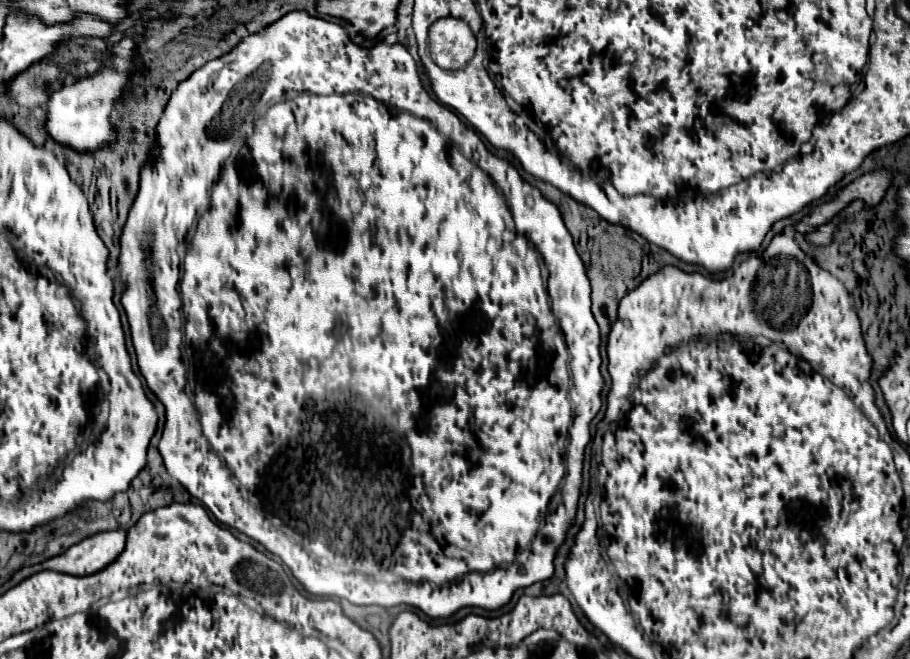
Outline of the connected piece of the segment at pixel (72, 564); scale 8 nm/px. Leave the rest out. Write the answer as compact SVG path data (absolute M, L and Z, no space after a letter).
M124 530L100 532L94 536L88 536L86 540L74 544L70 550L66 550L64 554L60 554L56 558L46 560L44 564L36 564L36 566L18 570L10 578L10 588L14 588L16 584L20 584L22 580L26 580L28 576L32 576L40 570L60 570L60 572L66 572L72 576L96 574L96 572L104 570L106 566L110 566L118 558L118 554L122 554L124 542L126 542Z

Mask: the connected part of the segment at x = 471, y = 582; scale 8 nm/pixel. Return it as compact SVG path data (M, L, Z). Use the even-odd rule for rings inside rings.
M292 10L292 12L288 12L288 14L284 14L284 16L282 16L282 18L280 18L280 20L276 20L276 22L272 22L272 24L268 24L268 26L266 26L266 28L262 28L262 30L260 30L260 32L256 32L256 34L250 34L250 36L248 36L248 38L244 38L244 40L242 40L242 42L240 42L240 44L236 44L236 46L234 46L234 50L230 50L230 52L228 52L228 54L224 54L224 56L222 56L222 58L216 58L216 60L210 60L210 62L206 62L206 64L204 64L204 66L202 66L202 68L198 68L198 70L196 70L196 72L194 72L194 74L192 74L192 76L190 76L190 78L186 78L186 80L182 80L182 82L180 82L180 84L178 84L178 88L176 88L176 90L174 90L174 92L172 92L172 98L170 98L170 102L168 102L168 106L166 106L166 108L164 108L164 114L162 114L162 118L160 118L160 122L158 122L158 126L156 126L156 142L154 142L154 146L152 146L152 148L150 148L150 160L148 160L148 162L146 162L146 164L144 164L144 166L142 166L142 172L140 172L140 190L138 190L138 194L136 194L136 200L134 200L134 204L132 204L132 208L130 208L130 212L128 212L128 220L126 220L126 224L124 224L124 228L122 228L122 236L120 236L120 256L118 256L118 268L120 268L120 278L122 278L122 282L124 282L124 290L122 290L122 298L120 298L120 304L122 304L122 308L124 308L124 312L126 312L126 316L128 316L128 324L130 324L130 334L132 334L132 344L134 344L134 350L136 350L136 360L138 360L138 368L140 368L140 374L142 374L142 376L144 376L144 380L146 380L146 384L148 384L148 388L150 388L150 390L152 390L152 392L154 392L154 396L156 396L156 398L158 398L158 400L160 400L160 402L162 402L162 404L164 404L164 410L166 410L166 422L164 422L164 432L162 432L162 438L160 438L160 442L158 442L158 452L160 452L160 454L162 454L162 460L164 460L164 466L166 466L166 470L168 470L168 472L170 472L170 474L172 474L172 476L174 476L174 478L176 478L176 480L178 480L178 482L180 482L180 484L182 484L182 486L184 486L184 488L186 488L186 490L188 490L188 492L190 492L190 494L192 494L192 496L194 496L194 498L198 498L198 500L200 500L200 502L202 502L202 504L204 504L204 506L206 506L206 508L208 508L208 510L210 510L210 512L212 512L212 514L214 514L214 518L216 518L216 520L218 520L218 522L220 522L220 524L226 524L226 526L232 526L232 528L236 528L236 530L240 530L240 532L242 532L242 534L246 534L246 536L248 536L248 538L252 538L252 540L256 540L256 542L260 542L260 544L262 544L262 546L264 546L264 548L266 548L266 550L268 550L268 552L272 552L272 554L276 554L276 556L278 556L278 558L280 558L280 560L282 560L282 562L284 562L284 564L286 564L286 566L288 566L288 568L290 568L290 570L292 570L292 574L294 574L294 578L296 578L296 580L298 580L298 582L300 582L300 584L302 584L302 586L304 586L304 590L306 590L306 592L310 592L310 594L316 594L316 596L336 596L336 598L342 598L342 600L348 600L348 602L350 602L350 604L356 604L356 606L382 606L382 608L392 608L392 606L400 606L400 604L408 604L408 606L414 606L414 608L418 608L418 610L422 610L422 612L424 612L424 614L426 614L426 616L430 616L430 618L450 618L450 616L452 616L452 614L456 614L456 612L458 612L458 610L460 610L460 608L466 608L466 606L472 606L472 608L484 608L484 610L498 610L498 608L502 608L502 606L504 606L504 604L508 604L508 602L510 602L510 600L512 600L512 596L514 596L514 592L516 592L516 590L520 590L520 588L528 588L528 586L532 586L532 584L534 584L534 582L542 582L542 580L548 580L548 578L550 578L550 576L552 576L552 574L554 574L554 558L556 558L556 550L558 550L558 548L560 548L560 546L562 546L562 544L564 544L564 540L566 540L566 532L568 532L568 530L570 530L570 526L572 526L572 524L574 524L574 518L576 518L576 508L578 508L578 494L580 494L580 484L582 484L582 464L584 464L584 448L586 448L586 444L588 444L588 442L590 442L590 430L588 430L588 424L590 424L590 422L592 422L592 418L594 418L594 416L596 416L596 414L598 414L598 412L600 412L600 408L602 408L602 398L600 398L600 392L602 392L602 388L604 388L604 378L602 378L602 372L600 372L600 366L602 366L602 358L600 358L600 328L598 328L598 324L596 324L596 320L594 320L594 316L592 316L592 310L590 310L590 304L592 304L592 300L590 300L590 280L588 280L588 276L586 276L586 268L584 268L584 262L582 262L582 258L580 258L580 256L578 256L578 252L576 252L576 248L574 248L574 240L572 240L572 236L570 236L570 232L568 232L568 230L566 230L566 226L564 226L564 220L562 220L562 214L560 214L560 210L558 210L558 208L556 208L556 204L552 204L552 202L548 202L548 200L546 200L546 198L544 198L544 196L542 196L542 194L540 194L540 190L538 190L538 188L534 188L534 186L530 186L530 184L528 184L528 182L526 182L526 180L522 180L522 178L520 178L520 174L518 174L518 170L516 170L516 168L514 168L514 166L512 166L512 164L510 164L510 162L508 162L508 160L502 160L502 158L498 158L498 156L492 156L492 154L490 154L490 152L488 152L488 150L486 150L486 146L484 146L484 142L482 142L482 140L480 140L480 136L478 136L478 134L476 134L476 132L472 132L472 130L466 130L466 124L462 124L462 122L460 122L460 120L458 120L458 122L456 122L456 120L454 120L454 116L456 116L456 114L454 114L454 112L450 112L450 110L446 110L446 106L442 106L442 104L440 104L440 102L436 102L436 100L434 100L434 98L432 98L432 96L430 96L430 94L428 94L428 92L426 92L426 90L424 90L424 86L422 86L422 82L420 82L420 76L418 76L418 70L416 70L416 62L414 62L414 58L412 58L412 56L410 56L410 52L408 52L408 50L406 50L406 46L402 46L402 44L388 44L388 42L386 42L386 40L380 40L380 42L378 42L378 44L374 44L374 46L372 46L372 48L362 48L362 46L356 46L356 44L354 44L354 42L352 42L352 40L350 40L350 36L348 36L348 32L346 32L346 28L344 28L344 26L340 26L340 24L336 24L336 22L328 22L328 20L324 20L324 18L318 18L318 16L310 16L310 14L308 14L308 12L306 12L306 10ZM240 116L246 116L246 120L252 120L252 124L254 124L254 128L252 128L252 136L248 136L248 138L246 138L246 146L244 146L244 148L234 148L234 150L232 150L232 156L230 156L230 160L228 160L228 164L226 164L226 170L220 170L220 180L218 180L218 182L216 182L216 184L214 184L214 188L212 188L212 196L210 196L210 208L208 208L208 210L206 210L206 212L204 212L204 214L202 214L202 216L200 216L200 218L198 218L198 224L196 224L196 232L194 232L194 236L192 236L192 238L190 238L190 240L188 240L188 246L186 246L186 258L184 258L184 264L182 264L182 268L184 268L184 272L182 272L182 280L180 280L180 286L178 286L178 278L180 278L180 256L178 256L178 254L176 254L176 252L178 252L178 244L182 244L182 242L184 242L184 240L186 240L186 236L188 236L188 230L190 230L190 228L192 228L192 224L194 224L194 222L196 222L196 212L198 212L198 206L200 206L200 200L198 200L198 196L208 196L208 192L210 192L210 174L212 174L212 172L210 172L210 156L212 156L212 154L210 154L210 136L226 136L226 132L224 132L224 134L212 134L212 132L222 132L222 126L226 126L226 120L236 120L236 118L238 118L238 120L240 120ZM444 134L446 134L446 136L448 136L448 138L450 138L450 140L452 140L452 142L454 142L454 144L456 144L456 146L458 146L458 150L460 150L460 152L462 152L462 154L464 154L464 156L470 156L470 158L472 158L472 160L474 160L474 162L476 162L476 164L478 164L478 166L480 166L480 168L482 168L482 170L480 170L480 168L478 168L478 166L476 166L476 164L474 164L474 162L472 162L472 160L468 160L468 158L464 158L464 156L462 156L462 154L460 154L460 152L458 152L458 150L456 150L456 148L454 148L454 146L452 146L452 142L448 142L448 138L444 138ZM524 236L528 236L528 240L530 240L530 242L532 242L532 244L534 244L534 246L536 246L536 250L538 250L538 252L540 252L540 254L542 254L542 258L544 258L544 262L546 262L546 268L548 268L548 272L550 272L550 278L548 278L548 288L544 288L544 284L542 284L542 278L540 278L540 266L538 266L538 252L536 252L536 250L534 250L534 246L532 246L532 244L530 244L530 242L528 242L528 240L526 240L526 238L524 238ZM538 318L550 318L550 324L556 324L556 326L558 326L558 328L560 328L560 326L562 326L562 332L564 332L564 334L560 334L560 332L558 332L558 330L556 330L556 334L554 334L554 332L552 332L552 340L554 340L554 336L556 336L556 344L554 344L554 342L552 342L552 344L550 344L550 336L544 336L544 334L542 334L542 332L540 332L540 330L538 330ZM183 337L184 337L184 344L186 344L186 348L188 348L188 350L190 350L190 352L194 352L194 360L192 360L192 354L190 354L190 364L192 364L192 370L190 370L190 374L188 374L188 380L187 380L187 376L186 376L186 373L187 373L187 370L186 370L186 367L185 367L185 365L184 365L184 362L183 362L183 354L180 354L180 352L181 352L181 353L182 353L182 352L183 352L183 350L182 350L182 346L183 346L183 339L182 339L182 338L183 338ZM570 356L572 356L572 362L570 362L570 368L572 368L572 374L574 374L574 386L572 386L572 390L570 390L570 370L568 370L568 360L570 360ZM187 382L188 382L188 384L190 384L190 390L192 390L192 392L187 392L187 391L186 391L186 390L185 390L185 389L186 389L186 386L187 386ZM428 426L464 426L464 430L428 430ZM232 476L234 476L234 478L236 478L236 482L238 482L238 484L240 484L240 490L244 490L244 492L246 492L246 500L248 500L248 502L250 502L250 504L252 504L252 506L250 506L250 504L248 504L248 502L244 502L244 498L242 498L242 494L240 494L240 490L238 490L238 486L236 486L236 482L234 482L234 478L232 478ZM562 478L564 478L564 484L563 484L563 485L562 485L562 487L561 487L561 490L560 490L560 493L561 493L561 502L560 502L560 506L558 506L558 508L556 508L556 510L554 510L554 512L552 512L552 514L550 514L550 516L548 516L548 518L546 518L546 514L548 514L548 506L550 506L550 500L552 500L552 496L554 496L554 494L556 494L556 492L558 492L558 488L560 488L560 482L562 482ZM534 536L536 536L536 538L538 538L538 540L548 540L548 543L546 543L546 544L542 544L542 546L546 546L546 550L543 550L543 552L542 552L542 553L541 553L541 554L536 554L536 538L534 538ZM312 540L320 540L320 542L322 542L322 544L324 544L324 546L326 546L326 548L328 548L328 550L330 550L330 552L332 552L332 554L334 554L334 556L336 556L336 562L334 562L334 566L336 566L336 568L338 568L338 570L336 570L336 568L332 568L332 566L322 566L322 564L318 564L318 562L316 562L316 560L314 560L314 558L312 558L312 556L310 556L310 554L308 554L308 550L306 550L306 548L304 548L304 544L310 544L310 542L312 542ZM530 544L532 544L532 552L530 552L530 556L528 556L528 560L526 560L526 562L524 562L524 568L512 568L512 566L506 566L506 564L512 564L512 562L514 562L514 558L516 558L516 554L520 554L520 552L524 552L524 550L528 550L528 548L530 548ZM366 556L368 556L368 565L372 565L372 566L373 566L373 570L372 570L372 571L371 571L371 572L370 572L370 573L371 573L371 574L370 574L370 575L371 575L371 576L370 576L370 577L372 577L372 575L373 575L373 578L376 578L376 579L377 579L377 580L370 580L370 578L366 578L366 576L364 576L364 574L360 574L360 572L340 572L340 570L342 570L342 568L344 568L344 566L342 566L342 562L348 562L348 560L350 560L350 562L354 562L354 560L358 560L358 558L363 558L363 557L366 557ZM382 568L384 568L384 570L388 570L388 578L378 578L378 573L377 573L377 572L379 572L379 571L380 571L380 570L381 570L381 569L382 569ZM468 572L486 572L486 574L474 574L474 576L484 576L484 578L462 578L462 580L460 580L460 582L456 582L456 580L458 580L458 578L460 578L460 576L464 576L464 574L468 574Z

